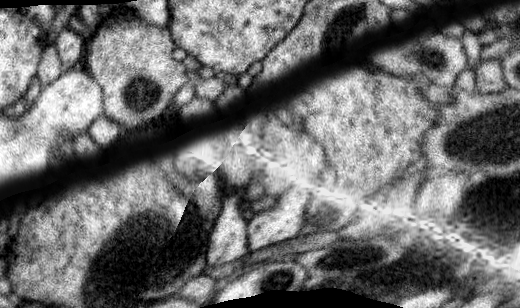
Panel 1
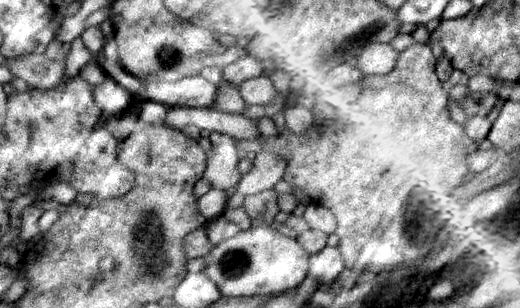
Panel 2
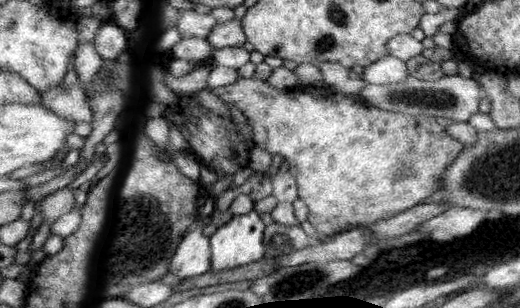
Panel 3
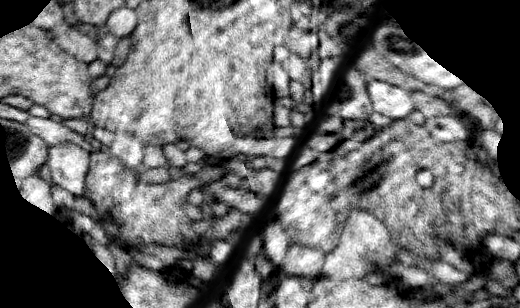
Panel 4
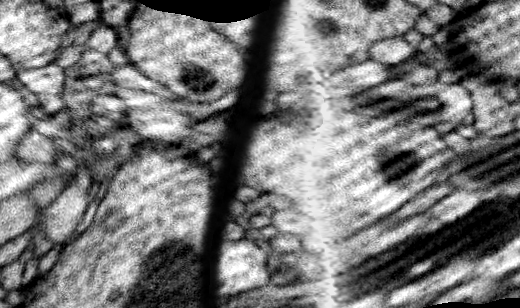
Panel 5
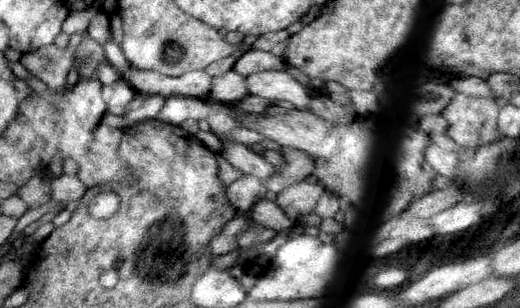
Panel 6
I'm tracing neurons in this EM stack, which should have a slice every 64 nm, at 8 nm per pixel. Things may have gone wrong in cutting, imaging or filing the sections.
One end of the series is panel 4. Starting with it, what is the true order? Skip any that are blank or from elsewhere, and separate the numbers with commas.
4, 2, 6, 5, 3, 1

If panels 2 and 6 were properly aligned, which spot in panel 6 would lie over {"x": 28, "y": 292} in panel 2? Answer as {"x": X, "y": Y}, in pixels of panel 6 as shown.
{"x": 38, "y": 294}

